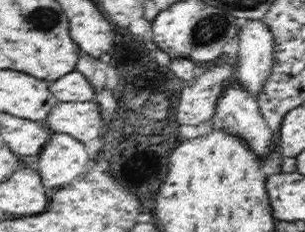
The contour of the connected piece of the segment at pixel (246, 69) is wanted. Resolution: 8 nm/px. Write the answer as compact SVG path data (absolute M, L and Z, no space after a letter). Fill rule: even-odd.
M249 19L242 27L239 27L239 54L237 66L234 69L235 79L241 79L241 84L251 92L251 94L257 95L261 92L263 85L269 77L269 69L271 69L273 63L273 53L275 43L273 41L274 36L267 23L263 23L262 20Z

